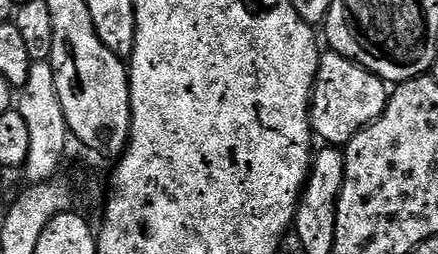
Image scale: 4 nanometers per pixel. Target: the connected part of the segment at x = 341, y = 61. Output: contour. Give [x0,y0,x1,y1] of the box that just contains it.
[310,51,389,147]

